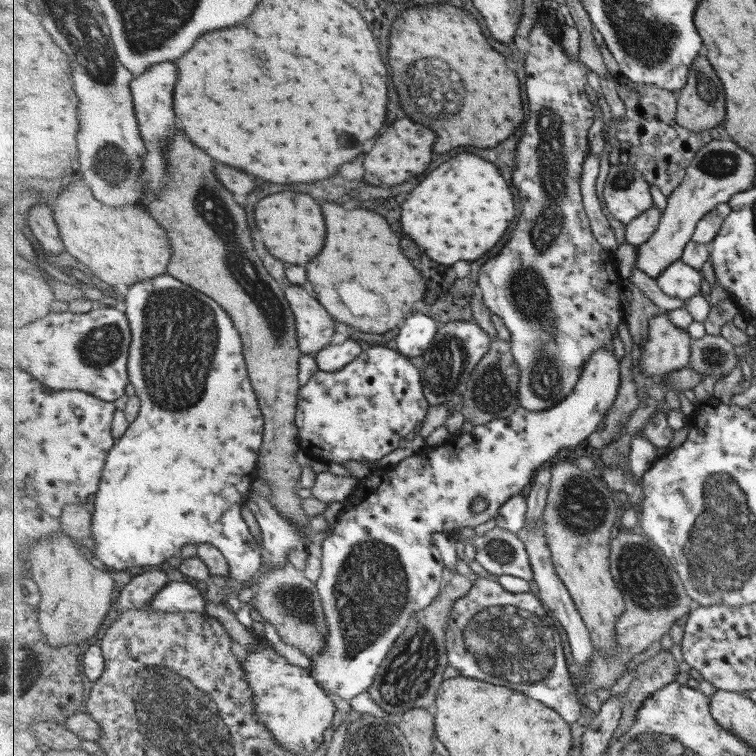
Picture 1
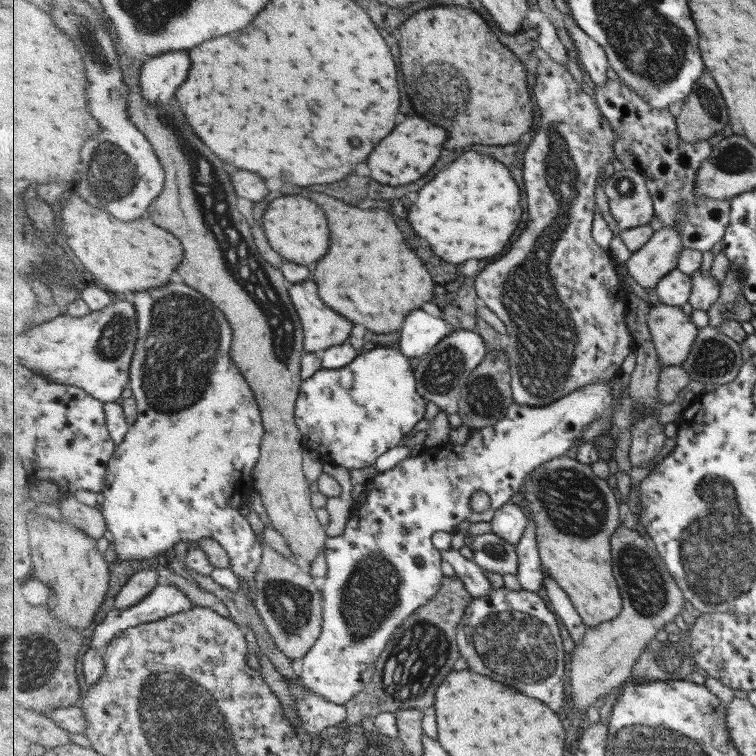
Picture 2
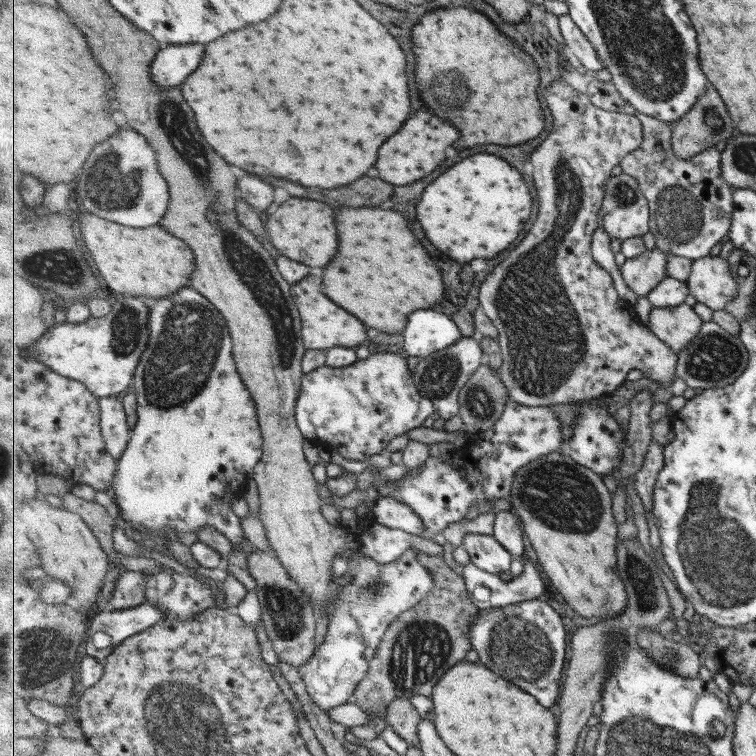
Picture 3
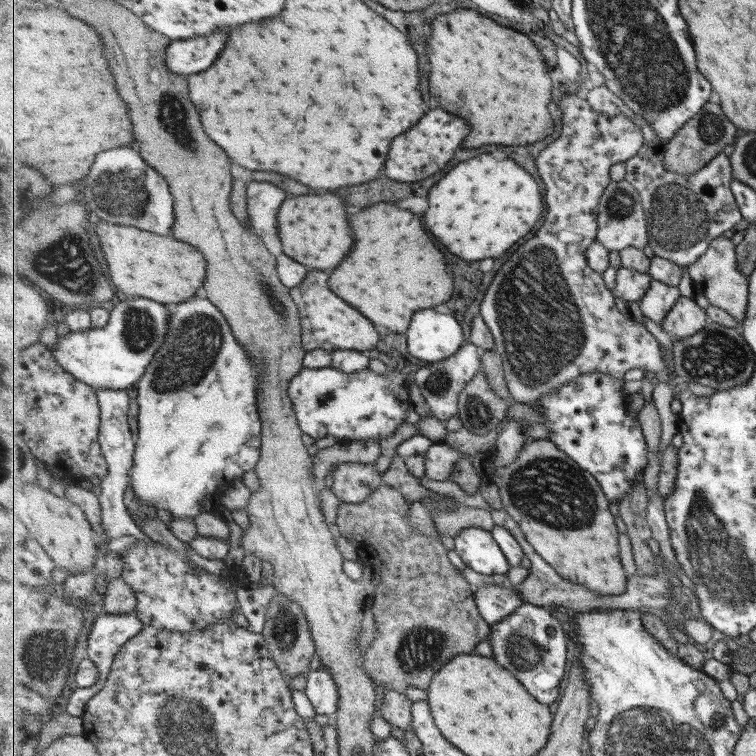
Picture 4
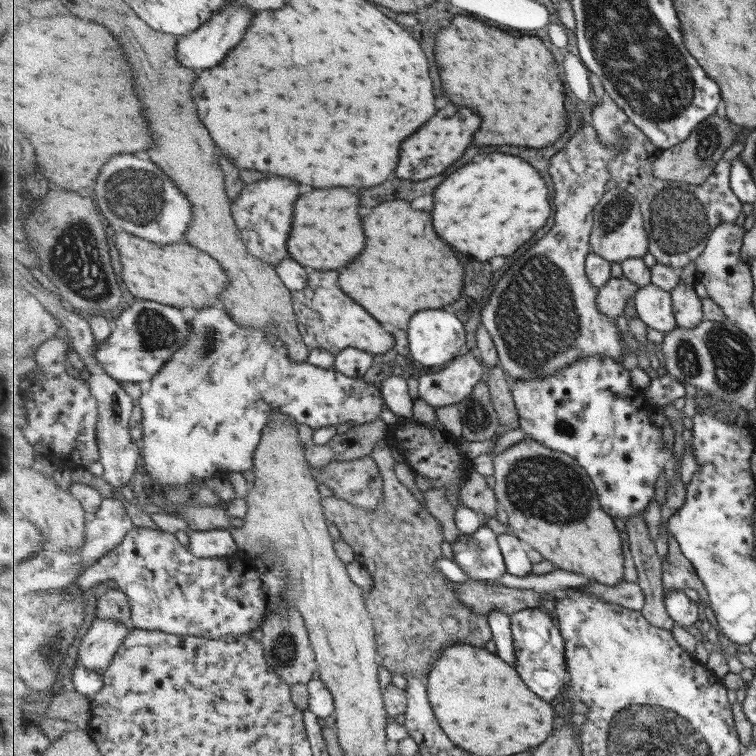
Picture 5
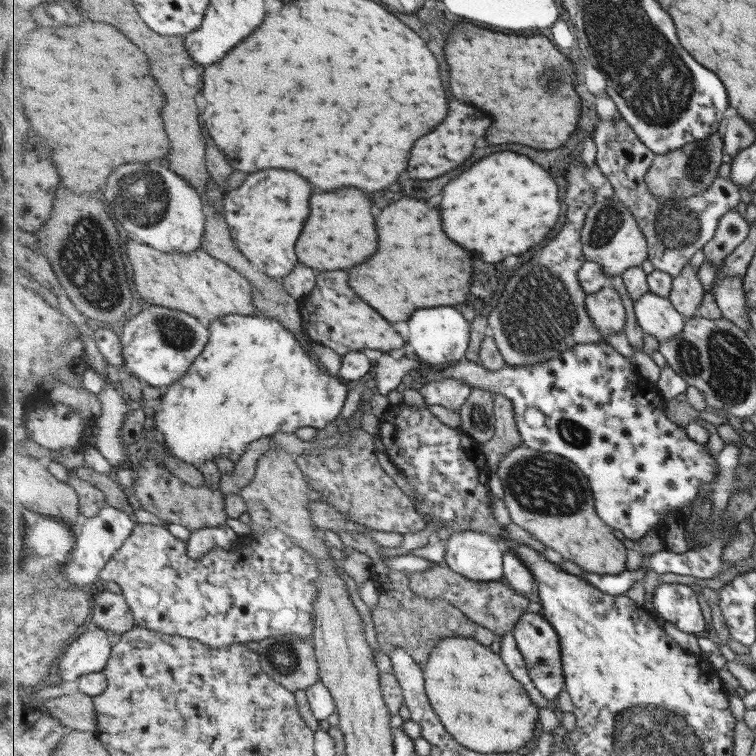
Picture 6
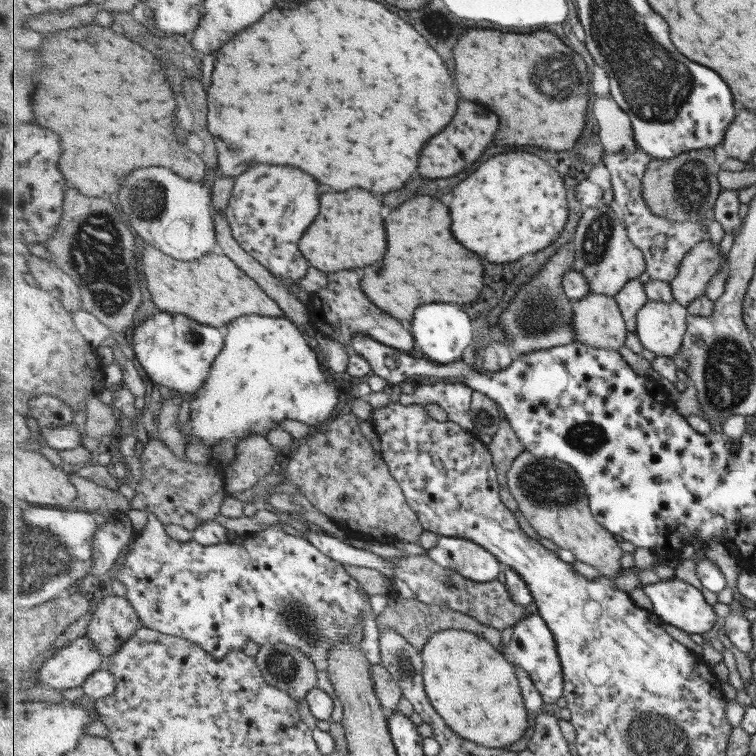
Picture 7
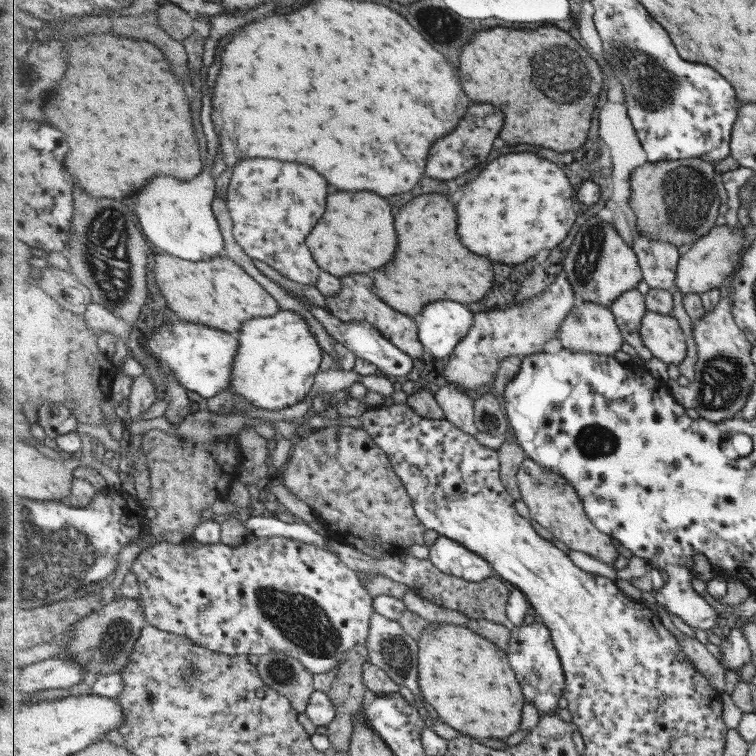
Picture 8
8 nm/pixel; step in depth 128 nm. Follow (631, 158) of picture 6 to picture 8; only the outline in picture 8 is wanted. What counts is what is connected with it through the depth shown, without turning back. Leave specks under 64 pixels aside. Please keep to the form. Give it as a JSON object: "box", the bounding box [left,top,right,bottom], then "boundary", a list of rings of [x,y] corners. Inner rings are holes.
{"box":[633,232,685,290],"boundary":[[[638,232],[633,237],[633,248],[644,274],[644,281],[649,288],[670,290],[676,286],[678,278],[677,264],[685,249],[667,241],[649,238]]]}

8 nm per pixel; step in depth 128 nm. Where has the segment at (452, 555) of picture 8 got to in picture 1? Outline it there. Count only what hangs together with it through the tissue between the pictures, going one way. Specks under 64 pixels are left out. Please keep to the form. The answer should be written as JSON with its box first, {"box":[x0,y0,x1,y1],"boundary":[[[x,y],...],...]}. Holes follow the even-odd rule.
{"box":[472,528,534,583],"boundary":[[[495,528],[483,536],[476,536],[472,544],[476,548],[475,560],[487,573],[523,578],[529,583],[534,580],[530,555],[517,533]]]}

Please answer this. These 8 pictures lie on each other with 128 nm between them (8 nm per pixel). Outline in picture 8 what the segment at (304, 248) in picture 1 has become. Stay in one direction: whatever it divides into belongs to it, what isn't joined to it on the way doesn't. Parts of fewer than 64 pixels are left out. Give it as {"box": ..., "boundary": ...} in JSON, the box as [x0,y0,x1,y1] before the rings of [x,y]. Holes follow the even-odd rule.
{"box":[311,192,399,278],"boundary":[[[337,192],[329,196],[327,216],[319,222],[319,228],[311,232],[311,252],[323,271],[339,278],[345,274],[367,274],[389,264],[395,256],[399,236],[395,230],[395,216],[391,204],[373,192]]]}

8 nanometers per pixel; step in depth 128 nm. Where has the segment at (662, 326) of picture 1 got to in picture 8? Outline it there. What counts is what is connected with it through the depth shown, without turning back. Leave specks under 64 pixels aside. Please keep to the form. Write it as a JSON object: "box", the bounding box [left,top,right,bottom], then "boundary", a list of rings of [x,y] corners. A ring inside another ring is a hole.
{"box":[676,225,746,296],"boundary":[[[716,225],[704,237],[698,239],[693,247],[685,249],[677,264],[678,278],[676,286],[683,296],[702,295],[714,288],[720,288],[732,275],[746,244],[746,232],[743,227],[731,229],[731,226]]]}

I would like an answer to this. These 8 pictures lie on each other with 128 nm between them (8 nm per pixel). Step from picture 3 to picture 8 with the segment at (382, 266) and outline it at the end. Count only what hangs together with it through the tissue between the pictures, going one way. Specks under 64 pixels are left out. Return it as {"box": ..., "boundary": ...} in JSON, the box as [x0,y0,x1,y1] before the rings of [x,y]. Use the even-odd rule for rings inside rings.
{"box":[379,194,493,316],"boundary":[[[423,194],[415,198],[399,212],[395,226],[399,228],[399,256],[393,260],[395,268],[387,268],[387,280],[379,280],[379,292],[383,292],[383,300],[399,308],[399,312],[417,316],[435,300],[463,300],[463,304],[479,302],[493,288],[493,264],[489,258],[463,246],[457,232],[457,206],[447,196]]]}

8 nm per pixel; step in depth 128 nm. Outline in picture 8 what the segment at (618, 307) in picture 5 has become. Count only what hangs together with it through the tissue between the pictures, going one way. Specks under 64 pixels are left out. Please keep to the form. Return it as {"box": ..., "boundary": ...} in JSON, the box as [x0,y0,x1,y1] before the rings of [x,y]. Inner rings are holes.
{"box":[558,302,623,356],"boundary":[[[579,302],[562,323],[558,347],[570,348],[574,352],[589,352],[609,356],[617,354],[621,350],[623,341],[618,320],[609,306],[593,302]]]}

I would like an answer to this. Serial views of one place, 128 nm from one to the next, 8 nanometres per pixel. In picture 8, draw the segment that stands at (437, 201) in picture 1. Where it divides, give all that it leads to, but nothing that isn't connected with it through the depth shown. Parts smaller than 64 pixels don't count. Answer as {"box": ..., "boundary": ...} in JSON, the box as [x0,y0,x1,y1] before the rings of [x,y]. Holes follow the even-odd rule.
{"box":[459,152,577,264],"boundary":[[[531,152],[507,154],[491,162],[475,182],[465,186],[465,196],[459,202],[459,232],[463,232],[463,244],[473,252],[503,264],[521,264],[545,248],[557,248],[567,238],[577,220],[573,206],[575,188],[563,168]]]}

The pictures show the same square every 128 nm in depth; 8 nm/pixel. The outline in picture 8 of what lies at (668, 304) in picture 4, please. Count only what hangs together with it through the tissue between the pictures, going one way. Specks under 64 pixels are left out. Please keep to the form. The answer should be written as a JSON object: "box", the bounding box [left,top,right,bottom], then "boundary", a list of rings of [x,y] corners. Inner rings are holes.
{"box":[642,310,687,365],"boundary":[[[649,310],[642,322],[642,337],[655,357],[678,365],[687,358],[687,342],[681,324],[672,314]]]}

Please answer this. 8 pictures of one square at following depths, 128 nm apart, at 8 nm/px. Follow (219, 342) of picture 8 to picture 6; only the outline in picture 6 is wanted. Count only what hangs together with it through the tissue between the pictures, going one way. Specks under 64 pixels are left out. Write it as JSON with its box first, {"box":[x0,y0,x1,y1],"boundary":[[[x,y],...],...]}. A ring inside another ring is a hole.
{"box":[121,306,210,391],"boundary":[[[146,306],[123,325],[121,340],[125,370],[130,370],[150,391],[162,390],[186,376],[195,360],[206,350],[210,336],[208,324],[187,312]],[[137,318],[141,320],[137,322]]]}

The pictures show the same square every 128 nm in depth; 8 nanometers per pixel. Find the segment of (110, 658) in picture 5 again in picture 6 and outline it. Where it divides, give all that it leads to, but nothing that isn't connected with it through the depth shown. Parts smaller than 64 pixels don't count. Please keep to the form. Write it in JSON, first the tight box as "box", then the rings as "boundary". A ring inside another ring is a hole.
{"box":[58,627,115,682],"boundary":[[[95,627],[93,630],[81,631],[62,654],[58,661],[60,676],[65,682],[80,680],[83,674],[101,672],[110,659],[115,635]]]}

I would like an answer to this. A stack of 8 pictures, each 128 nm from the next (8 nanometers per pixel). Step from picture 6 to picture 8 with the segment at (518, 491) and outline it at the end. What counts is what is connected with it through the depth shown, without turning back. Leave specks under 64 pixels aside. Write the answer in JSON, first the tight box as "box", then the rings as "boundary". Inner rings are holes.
{"box":[518,458,619,565],"boundary":[[[527,458],[518,472],[518,483],[521,487],[521,500],[530,509],[530,517],[543,528],[547,529],[555,538],[563,542],[569,549],[585,552],[601,562],[613,565],[619,552],[613,544],[611,536],[597,529],[591,518],[587,515],[582,497],[577,489],[562,475],[536,464]],[[531,478],[535,478],[533,484]]]}

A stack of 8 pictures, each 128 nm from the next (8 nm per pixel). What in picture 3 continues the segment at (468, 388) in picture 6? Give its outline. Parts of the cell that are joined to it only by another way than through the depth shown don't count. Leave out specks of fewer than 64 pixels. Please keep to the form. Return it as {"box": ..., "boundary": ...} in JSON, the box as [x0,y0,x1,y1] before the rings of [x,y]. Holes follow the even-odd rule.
{"box":[414,335,486,419],"boundary":[[[477,335],[462,337],[449,348],[434,352],[427,358],[421,358],[419,366],[414,368],[414,383],[418,385],[419,392],[427,397],[435,405],[438,416],[442,419],[450,419],[460,412],[460,392],[466,386],[467,381],[483,364],[486,354],[481,350]]]}

